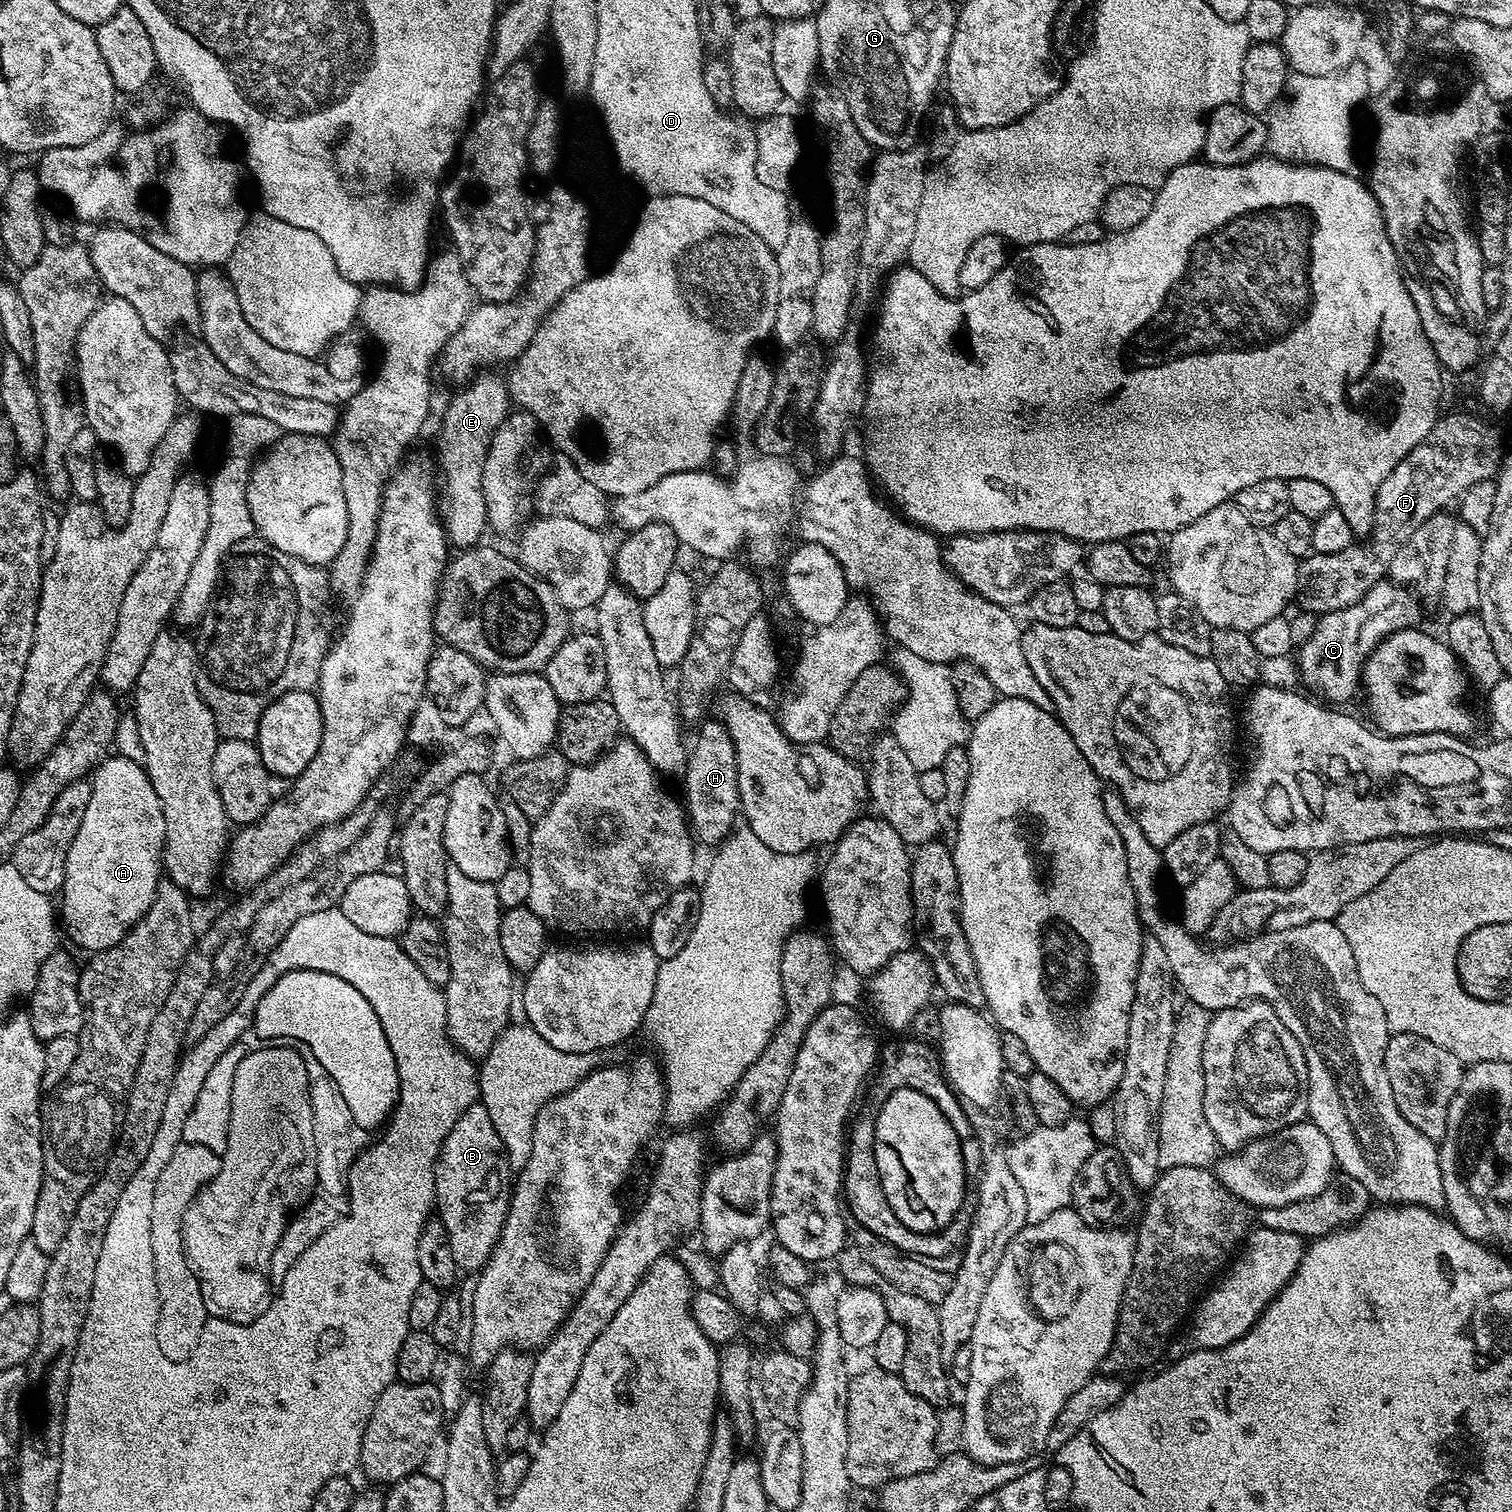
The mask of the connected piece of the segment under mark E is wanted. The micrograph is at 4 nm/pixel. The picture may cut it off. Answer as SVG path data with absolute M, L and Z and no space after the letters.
M484 370L479 374L472 376L471 379L463 385L464 392L460 392L452 401L448 404L448 409L444 412L444 425L440 428L440 437L436 440L436 452L434 451L434 460L438 465L439 475L442 477L442 499L438 504L438 511L442 517L442 523L444 526L444 533L448 536L449 545L455 546L460 550L467 550L473 546L479 545L481 543L480 535L483 534L484 528L489 527L488 522L488 511L486 510L486 498L482 494L482 470L486 466L486 454L488 453L488 447L490 442L494 438L494 434L502 426L502 422L507 418L510 411L510 399L508 394L508 385L506 383L505 377L503 375L499 376L496 370Z

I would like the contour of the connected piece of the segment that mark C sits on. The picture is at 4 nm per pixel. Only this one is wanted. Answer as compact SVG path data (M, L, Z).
M1387 578L1374 582L1372 589L1354 606L1334 610L1317 619L1313 634L1299 645L1294 656L1299 679L1317 688L1325 696L1325 701L1336 706L1343 705L1340 704L1343 700L1350 699L1355 692L1357 695L1369 654L1386 637L1403 628L1417 627L1421 623L1420 608L1422 601L1411 588Z

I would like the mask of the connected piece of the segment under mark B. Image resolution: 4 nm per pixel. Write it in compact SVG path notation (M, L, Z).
M479 1102L471 1104L462 1118L454 1122L454 1130L446 1134L440 1147L440 1157L436 1159L435 1207L438 1218L446 1226L446 1234L450 1234L450 1251L454 1253L457 1269L464 1271L465 1268L468 1274L472 1274L472 1271L475 1273L488 1263L508 1217L509 1199L508 1152L502 1146L502 1138L498 1138L498 1130L494 1130L494 1122L490 1122L490 1114L486 1114L486 1106Z

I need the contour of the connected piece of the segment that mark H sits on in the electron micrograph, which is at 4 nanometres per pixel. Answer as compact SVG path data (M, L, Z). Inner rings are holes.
M708 718L699 725L700 737L696 740L696 745L691 745L690 751L686 756L686 763L682 773L684 780L684 797L686 803L686 814L690 819L691 829L697 841L711 846L719 846L732 835L737 827L738 813L740 812L740 795L738 794L738 758L734 742L728 733L728 727L721 724L715 718Z

